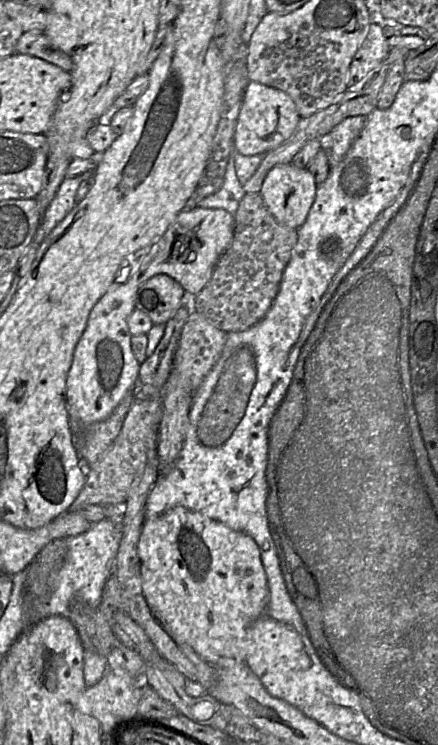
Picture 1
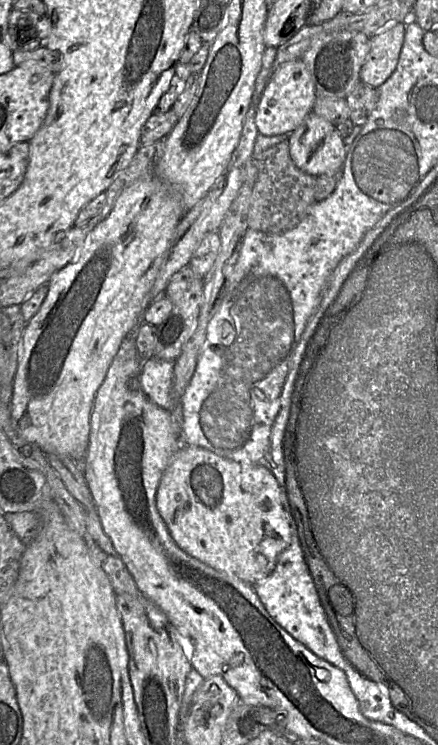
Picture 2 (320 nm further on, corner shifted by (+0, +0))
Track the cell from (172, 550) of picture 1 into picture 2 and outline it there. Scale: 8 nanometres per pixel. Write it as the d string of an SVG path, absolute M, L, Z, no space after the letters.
M181 443L160 479L156 507L171 537L183 551L251 585L269 576L295 533L295 522L285 491L268 468L240 463L184 443Z

